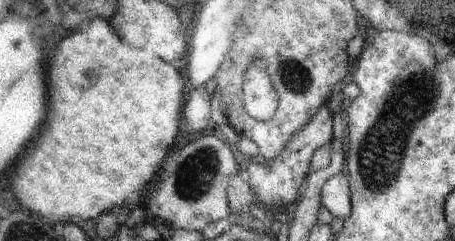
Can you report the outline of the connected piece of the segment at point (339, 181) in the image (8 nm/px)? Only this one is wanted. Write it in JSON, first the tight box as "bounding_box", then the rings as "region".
{"bounding_box":[322,172,352,221],"region":[[[346,172],[333,176],[324,184],[322,200],[334,218],[345,221],[352,214],[352,191]]]}

